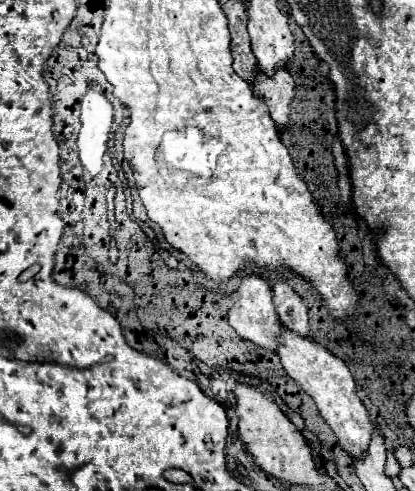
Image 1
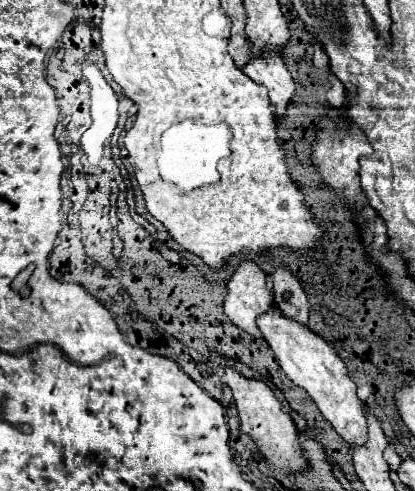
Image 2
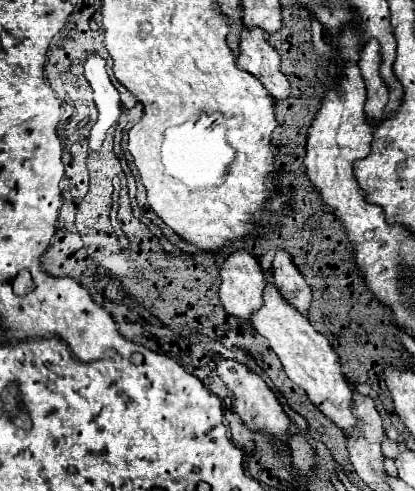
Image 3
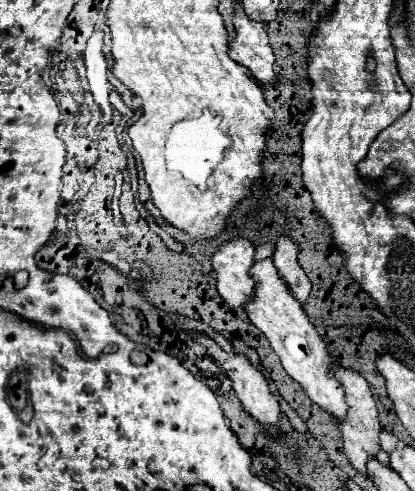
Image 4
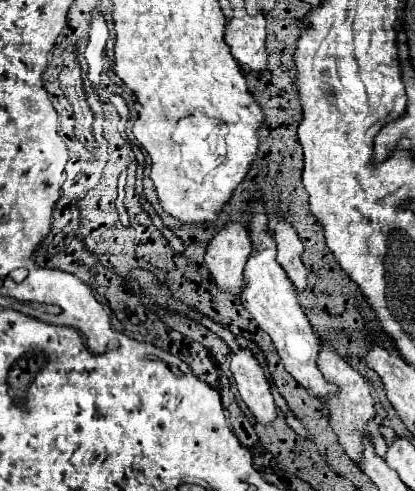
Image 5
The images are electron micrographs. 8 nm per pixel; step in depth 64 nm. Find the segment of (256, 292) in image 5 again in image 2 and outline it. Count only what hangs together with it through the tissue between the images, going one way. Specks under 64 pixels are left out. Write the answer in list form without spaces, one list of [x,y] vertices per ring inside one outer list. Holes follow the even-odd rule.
[[[274,302],[268,312],[258,316],[256,324],[258,324],[264,340],[274,350],[284,374],[294,384],[302,386],[308,392],[308,396],[316,402],[318,410],[322,412],[322,416],[326,420],[330,420],[330,424],[344,438],[344,442],[350,446],[364,444],[366,428],[368,428],[364,408],[362,408],[360,398],[356,396],[356,386],[348,378],[348,370],[346,370],[342,358],[334,352],[334,348],[328,346],[328,342],[322,336],[318,336],[316,332],[312,332],[306,324],[296,322],[294,318],[288,318],[284,312],[280,312],[278,304],[274,304]]]

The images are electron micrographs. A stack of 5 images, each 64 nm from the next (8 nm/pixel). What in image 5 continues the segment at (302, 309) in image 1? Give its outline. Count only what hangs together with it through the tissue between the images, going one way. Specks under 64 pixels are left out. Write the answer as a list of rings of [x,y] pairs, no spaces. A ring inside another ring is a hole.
[[[282,218],[276,224],[274,238],[276,238],[276,246],[278,246],[278,254],[276,254],[278,264],[282,264],[288,278],[296,286],[296,290],[304,290],[306,288],[306,268],[300,260],[300,254],[304,248],[302,248],[302,242],[300,242],[298,232],[292,226],[292,222]]]

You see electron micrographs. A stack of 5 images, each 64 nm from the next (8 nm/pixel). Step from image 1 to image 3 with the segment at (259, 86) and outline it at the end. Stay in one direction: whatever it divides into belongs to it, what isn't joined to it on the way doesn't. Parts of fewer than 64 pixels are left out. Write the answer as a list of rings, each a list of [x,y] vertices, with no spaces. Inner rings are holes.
[[[240,28],[240,48],[236,54],[236,64],[256,76],[272,98],[290,96],[288,78],[280,72],[280,56],[268,44],[262,28]]]

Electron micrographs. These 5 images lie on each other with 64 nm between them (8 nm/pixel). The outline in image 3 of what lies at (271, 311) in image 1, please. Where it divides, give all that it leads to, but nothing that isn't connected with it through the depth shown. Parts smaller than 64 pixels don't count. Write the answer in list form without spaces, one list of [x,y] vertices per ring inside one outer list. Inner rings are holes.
[[[236,250],[220,262],[220,300],[228,314],[250,324],[250,314],[262,304],[264,276],[248,250]]]

